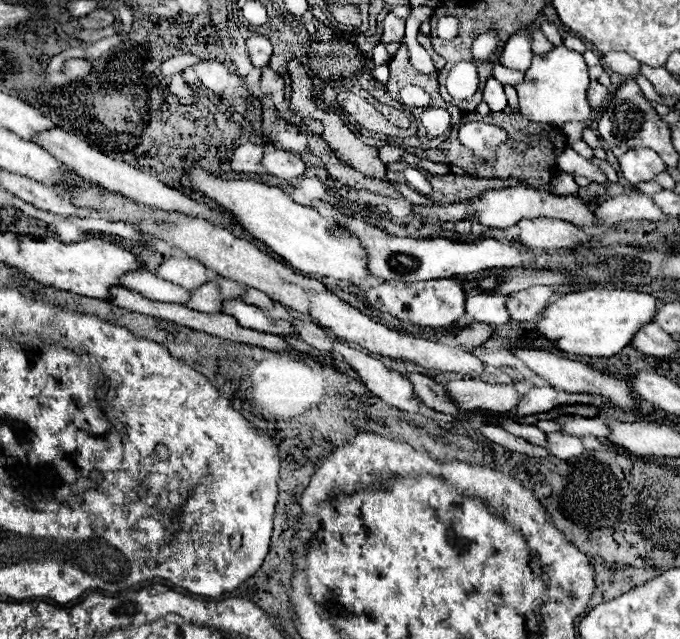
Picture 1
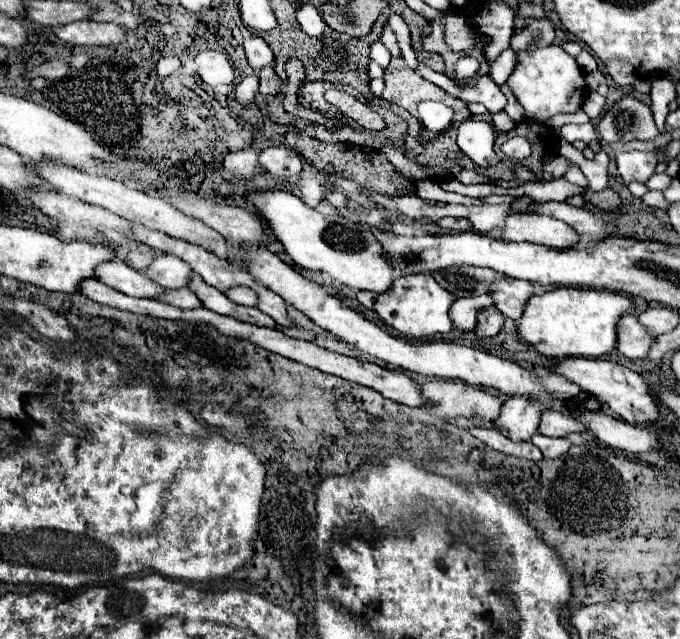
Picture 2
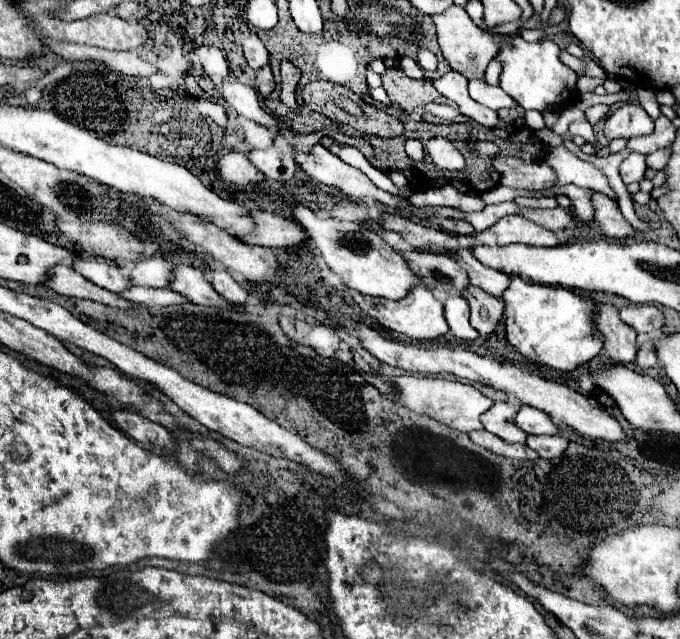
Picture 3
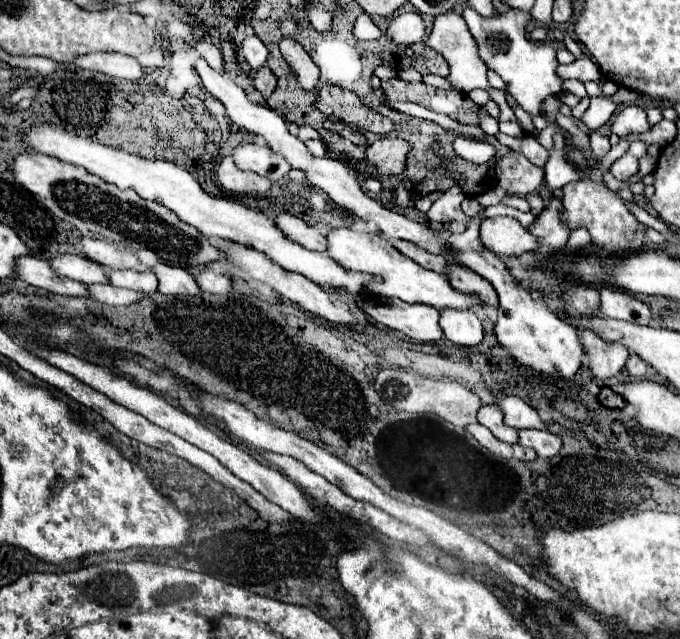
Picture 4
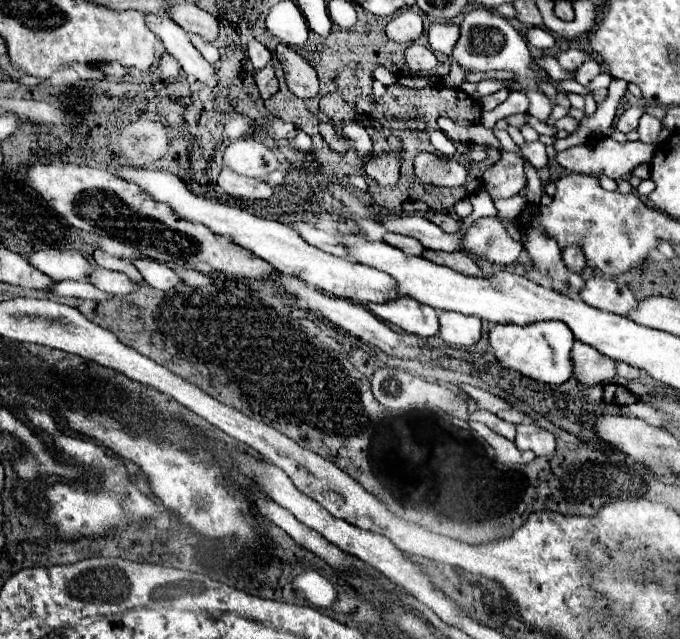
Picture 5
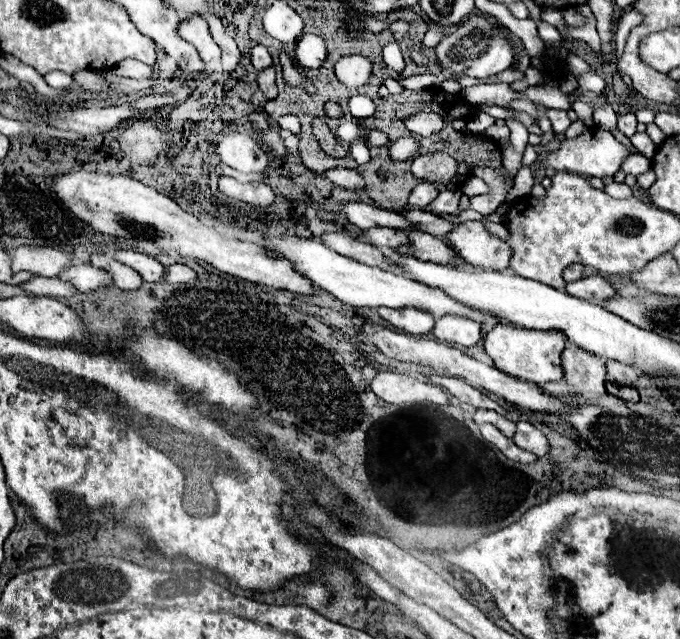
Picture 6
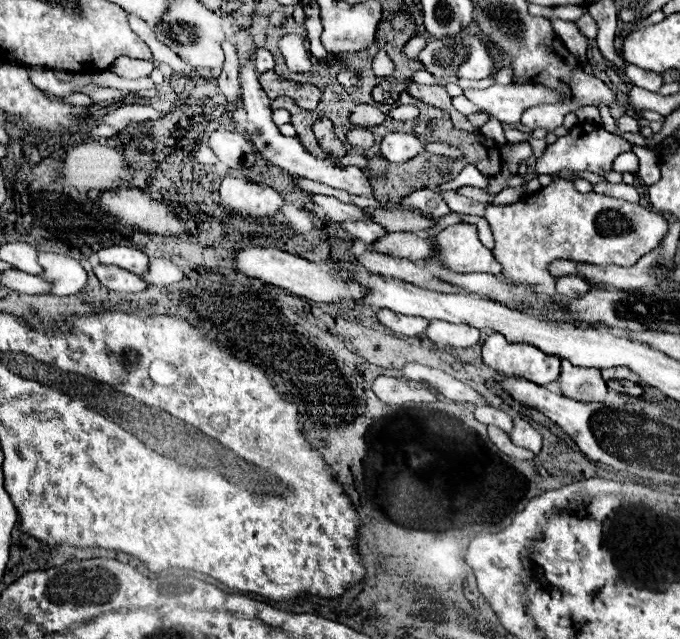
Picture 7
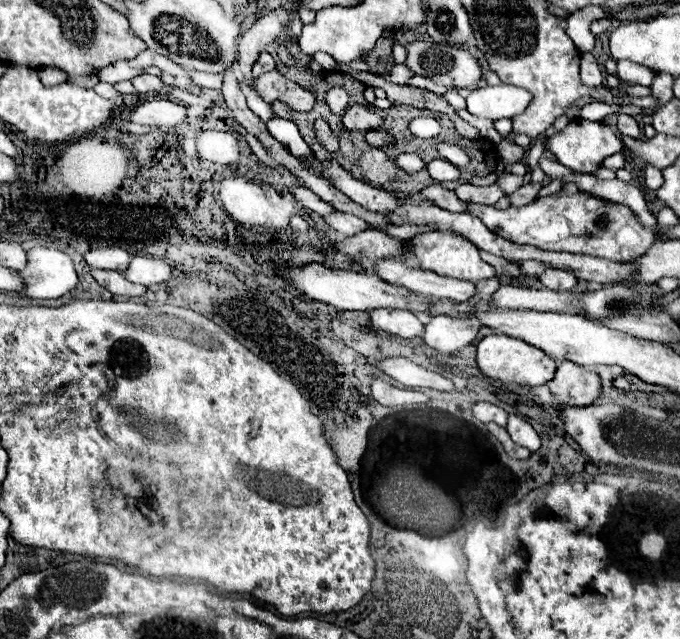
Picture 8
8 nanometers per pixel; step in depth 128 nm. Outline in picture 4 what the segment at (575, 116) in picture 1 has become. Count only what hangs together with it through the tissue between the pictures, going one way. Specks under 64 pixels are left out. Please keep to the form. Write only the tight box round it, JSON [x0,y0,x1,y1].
[462,8,564,116]

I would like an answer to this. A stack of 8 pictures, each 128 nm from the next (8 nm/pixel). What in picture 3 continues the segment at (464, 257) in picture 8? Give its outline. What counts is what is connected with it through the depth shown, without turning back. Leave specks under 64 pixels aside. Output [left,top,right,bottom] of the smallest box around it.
[490,216,560,246]

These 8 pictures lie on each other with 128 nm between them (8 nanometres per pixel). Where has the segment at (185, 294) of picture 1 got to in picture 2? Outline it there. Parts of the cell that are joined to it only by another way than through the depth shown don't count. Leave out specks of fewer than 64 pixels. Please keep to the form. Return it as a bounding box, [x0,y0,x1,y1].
[98,260,166,298]

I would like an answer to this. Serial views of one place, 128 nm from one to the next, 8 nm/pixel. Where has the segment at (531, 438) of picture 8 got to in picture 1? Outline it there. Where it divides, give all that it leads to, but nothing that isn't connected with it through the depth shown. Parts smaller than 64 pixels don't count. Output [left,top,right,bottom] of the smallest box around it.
[546,432,584,460]

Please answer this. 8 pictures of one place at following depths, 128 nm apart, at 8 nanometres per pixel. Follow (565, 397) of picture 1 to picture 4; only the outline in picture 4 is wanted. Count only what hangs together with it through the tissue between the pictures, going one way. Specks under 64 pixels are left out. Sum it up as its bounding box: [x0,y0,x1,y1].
[478,404,518,444]

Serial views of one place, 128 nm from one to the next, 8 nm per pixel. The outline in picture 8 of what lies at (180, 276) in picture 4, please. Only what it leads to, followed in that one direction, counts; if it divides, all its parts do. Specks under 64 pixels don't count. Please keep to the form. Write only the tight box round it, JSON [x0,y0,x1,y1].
[84,246,132,270]

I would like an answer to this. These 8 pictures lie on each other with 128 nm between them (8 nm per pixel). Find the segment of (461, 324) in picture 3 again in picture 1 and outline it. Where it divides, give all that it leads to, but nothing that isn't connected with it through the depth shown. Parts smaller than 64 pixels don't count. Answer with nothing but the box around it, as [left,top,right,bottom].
[466,294,510,326]

